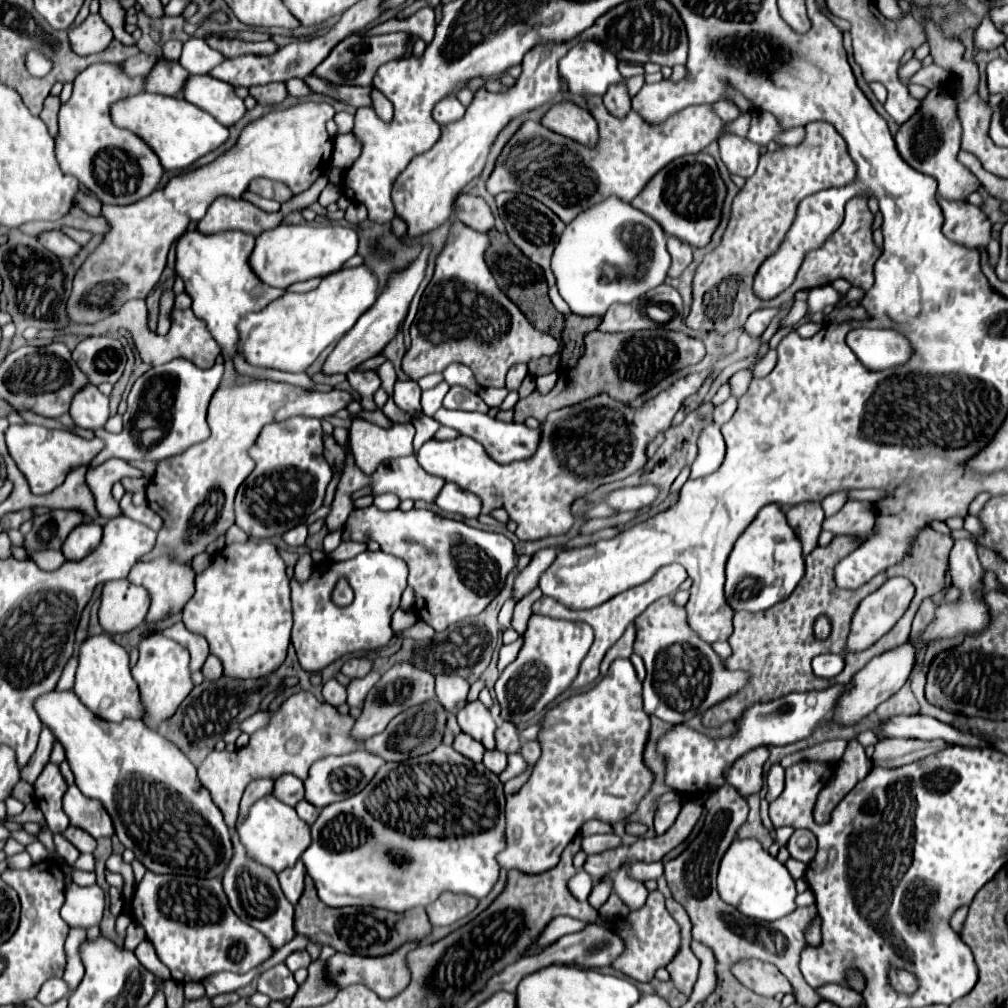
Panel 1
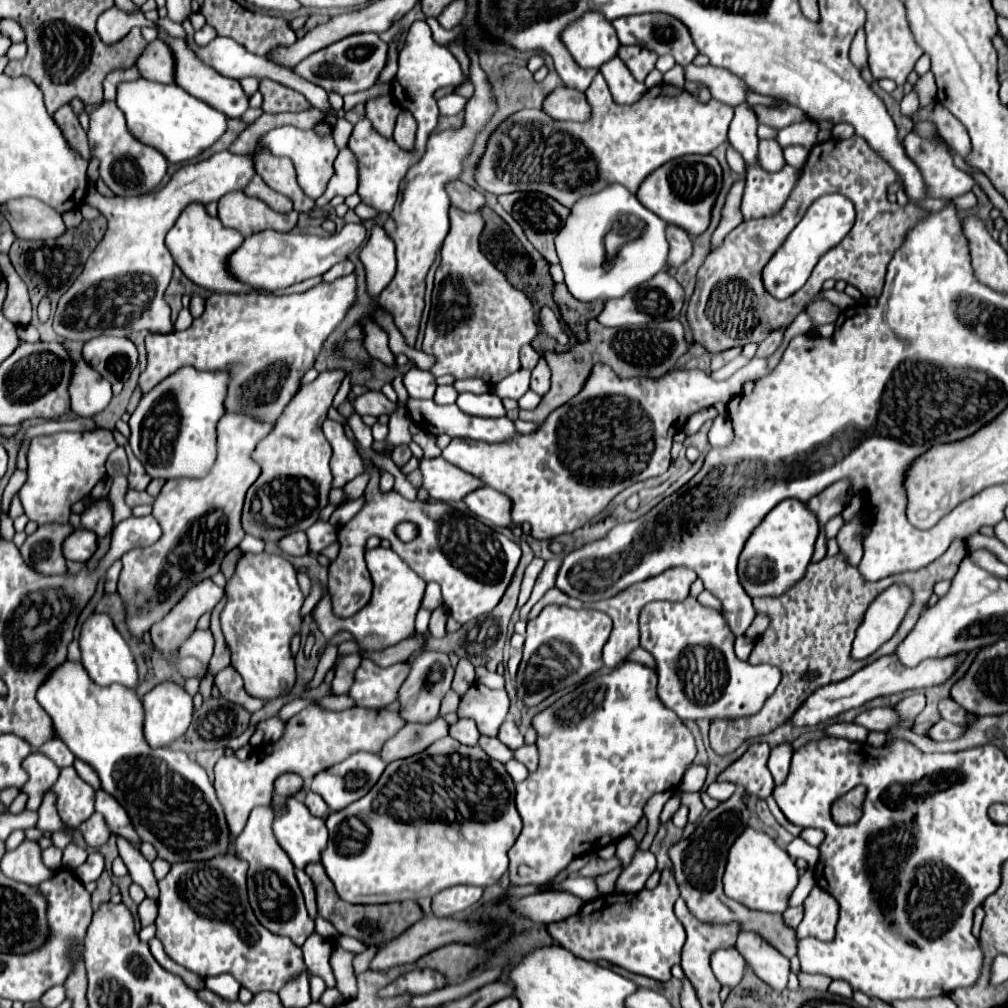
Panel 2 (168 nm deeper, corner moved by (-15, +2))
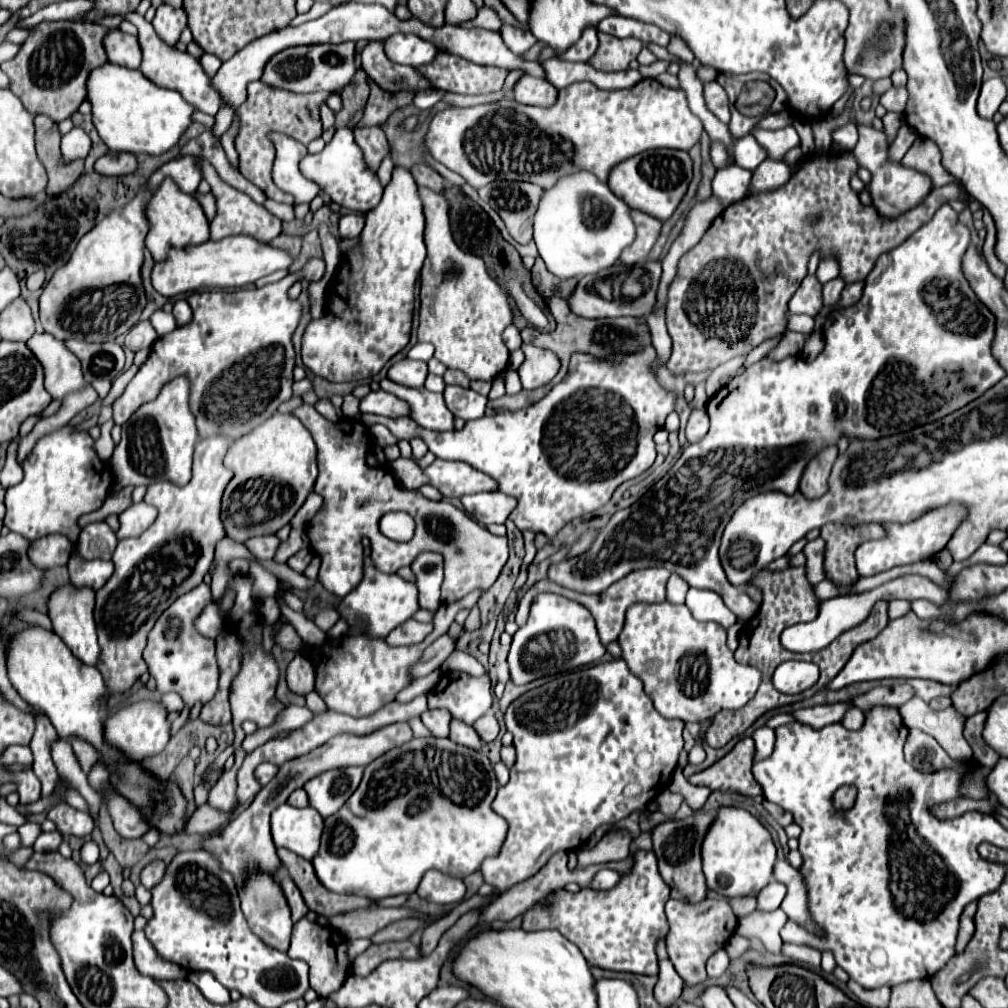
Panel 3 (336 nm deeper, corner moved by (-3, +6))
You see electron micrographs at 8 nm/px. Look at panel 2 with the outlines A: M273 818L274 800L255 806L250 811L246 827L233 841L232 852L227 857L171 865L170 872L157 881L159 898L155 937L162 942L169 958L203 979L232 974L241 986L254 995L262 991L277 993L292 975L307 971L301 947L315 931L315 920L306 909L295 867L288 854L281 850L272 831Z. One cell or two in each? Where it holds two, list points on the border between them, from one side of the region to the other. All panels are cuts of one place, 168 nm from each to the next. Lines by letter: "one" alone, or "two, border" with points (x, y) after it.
A: two, border (232, 851), (247, 863), (246, 893), (255, 917), (268, 929), (285, 935), (300, 947)

